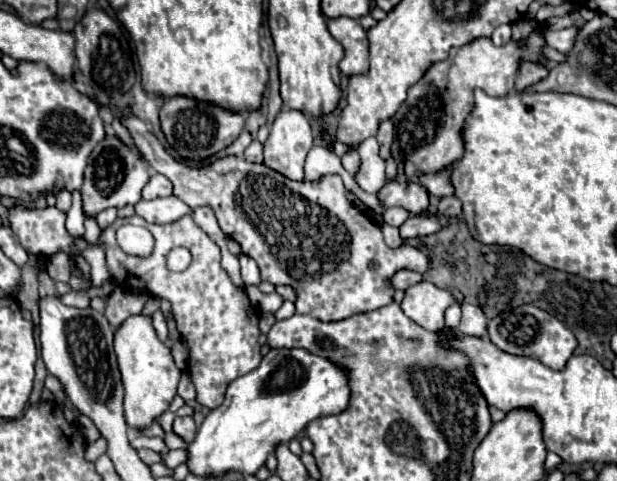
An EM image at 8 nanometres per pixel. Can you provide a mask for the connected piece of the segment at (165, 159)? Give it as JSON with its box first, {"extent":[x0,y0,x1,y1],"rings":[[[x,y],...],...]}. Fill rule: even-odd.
{"extent":[123,115,427,321],"rings":[[[129,115],[123,119],[123,125],[131,131],[137,149],[145,159],[149,159],[149,165],[153,171],[165,175],[173,183],[173,195],[185,201],[189,207],[199,207],[199,205],[211,205],[215,211],[215,217],[219,221],[221,231],[235,239],[243,253],[249,255],[251,259],[257,261],[261,279],[269,281],[273,285],[291,285],[297,293],[297,313],[311,315],[319,321],[341,321],[347,319],[355,313],[365,313],[373,311],[379,307],[385,307],[393,303],[393,287],[389,283],[389,277],[399,271],[399,269],[413,269],[419,273],[427,271],[427,257],[417,249],[409,245],[401,245],[395,251],[389,249],[383,241],[383,233],[377,223],[373,223],[367,215],[357,211],[345,197],[345,185],[339,175],[325,175],[325,187],[321,181],[291,181],[285,175],[269,169],[267,165],[255,165],[249,163],[245,157],[239,155],[227,155],[221,159],[215,159],[209,165],[203,167],[189,167],[181,161],[175,161],[161,141],[147,129],[147,125],[135,117]],[[217,167],[233,167],[231,171],[219,173]],[[247,177],[247,213],[245,207],[241,207],[239,201],[239,187],[243,179]]]}

